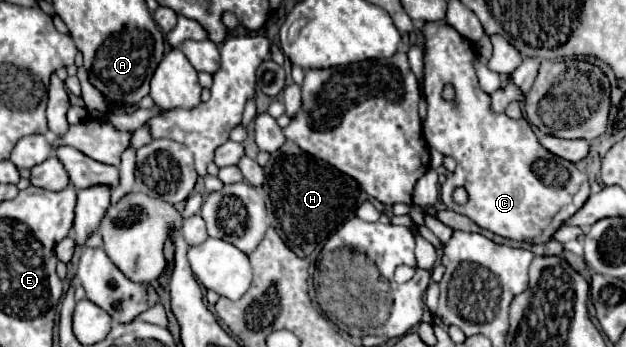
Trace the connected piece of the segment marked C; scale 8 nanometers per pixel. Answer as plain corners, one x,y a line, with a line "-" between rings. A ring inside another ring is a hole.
447,21
425,23
423,33
427,39
423,79
427,101
427,117
423,121
425,139
429,147
457,161
457,169
441,185
441,201
447,209
467,215
475,225
505,239
529,245
549,241
589,199
587,175
575,163
549,153
525,119
491,113
489,95
481,91
473,69
475,49
-
445,85
453,85
453,101
443,97
-
457,185
469,193
465,205
457,205
451,197

